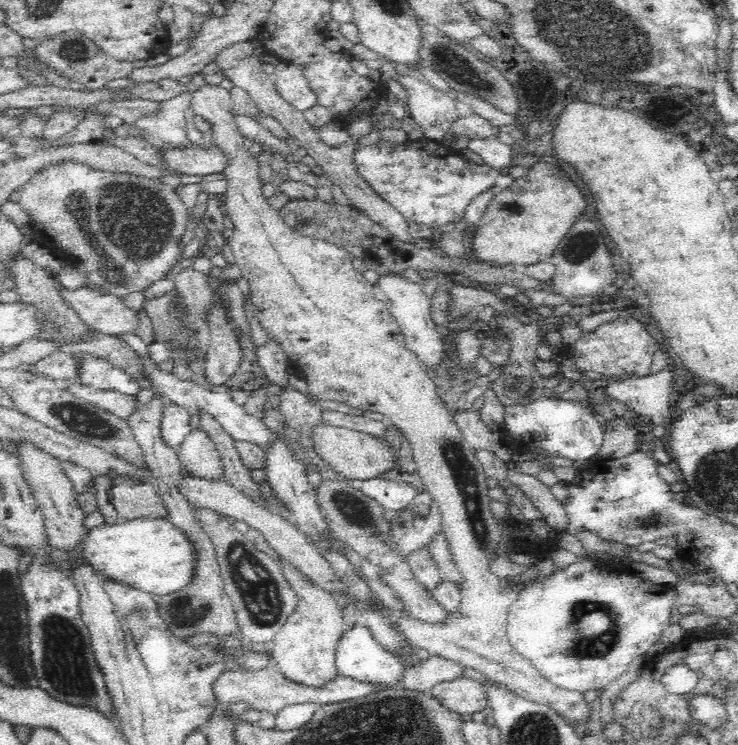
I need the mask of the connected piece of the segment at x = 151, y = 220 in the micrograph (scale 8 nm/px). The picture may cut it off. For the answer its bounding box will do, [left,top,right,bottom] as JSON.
[9,159,190,297]

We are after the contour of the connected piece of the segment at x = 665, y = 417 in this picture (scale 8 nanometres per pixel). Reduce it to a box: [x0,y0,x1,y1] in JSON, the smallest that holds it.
[601,364,674,427]

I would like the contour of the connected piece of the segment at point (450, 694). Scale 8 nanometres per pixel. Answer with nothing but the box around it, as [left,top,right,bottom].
[430,677,488,714]

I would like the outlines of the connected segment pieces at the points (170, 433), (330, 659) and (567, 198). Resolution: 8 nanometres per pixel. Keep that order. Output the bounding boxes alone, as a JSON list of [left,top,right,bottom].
[[160,404,193,449],[271,558,347,688],[474,161,588,266]]

